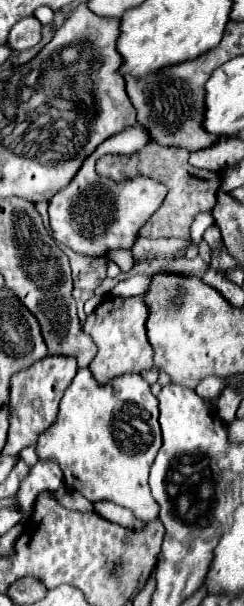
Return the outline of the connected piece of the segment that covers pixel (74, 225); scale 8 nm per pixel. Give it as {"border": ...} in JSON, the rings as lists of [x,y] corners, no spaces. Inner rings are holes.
{"border":[[[134,125],[124,131],[124,135],[114,135],[108,139],[108,143],[100,143],[100,147],[96,147],[72,181],[48,201],[48,221],[56,243],[66,245],[74,253],[86,255],[90,259],[108,257],[108,253],[116,249],[132,249],[138,239],[138,229],[162,205],[168,189],[150,177],[134,177],[120,183],[100,177],[96,173],[96,161],[102,155],[132,155],[148,143],[148,133]]]}

